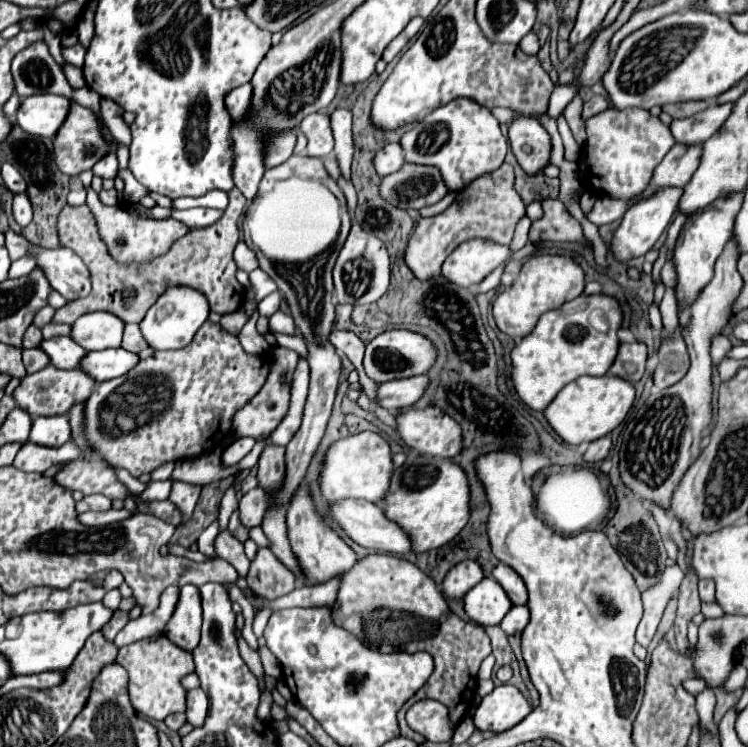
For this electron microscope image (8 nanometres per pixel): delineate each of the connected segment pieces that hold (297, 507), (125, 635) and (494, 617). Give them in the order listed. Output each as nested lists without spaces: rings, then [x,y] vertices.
[[[300,487],[298,493],[294,495],[292,503],[288,505],[288,513],[286,513],[286,533],[288,533],[288,541],[290,541],[290,549],[294,553],[294,557],[300,563],[302,569],[302,585],[320,585],[326,583],[330,579],[334,579],[336,575],[342,575],[344,571],[352,569],[356,559],[356,553],[336,535],[334,529],[330,529],[330,525],[316,513],[312,497],[308,493],[306,487]]]
[[[168,587],[164,595],[160,597],[160,607],[152,615],[140,615],[138,619],[132,619],[114,639],[118,647],[130,645],[136,639],[146,639],[148,635],[162,633],[168,619],[172,617],[172,611],[176,609],[176,599],[178,599],[178,587]]]
[[[484,577],[462,599],[466,615],[480,625],[498,625],[512,607],[508,595],[492,577]]]

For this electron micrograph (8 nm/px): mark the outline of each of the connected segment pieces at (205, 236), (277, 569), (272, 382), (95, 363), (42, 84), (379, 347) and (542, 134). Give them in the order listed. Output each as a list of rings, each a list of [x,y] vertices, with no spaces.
[[[232,189],[228,193],[229,204],[223,216],[213,225],[188,231],[184,237],[180,237],[168,253],[150,259],[146,263],[118,263],[108,251],[108,245],[102,241],[98,233],[96,219],[92,211],[86,205],[70,207],[66,205],[58,219],[58,233],[60,243],[84,259],[84,263],[90,269],[92,277],[92,291],[86,299],[76,299],[66,303],[64,307],[56,309],[54,323],[74,323],[80,315],[90,311],[108,311],[120,317],[124,323],[140,323],[146,315],[146,311],[156,303],[156,299],[170,287],[170,285],[188,285],[198,289],[208,297],[210,309],[224,315],[228,311],[234,311],[244,297],[242,285],[236,281],[236,263],[234,263],[234,247],[239,241],[239,220],[245,212],[248,204],[244,195],[240,195],[238,189]]]
[[[258,549],[246,583],[252,591],[256,591],[256,595],[270,601],[288,595],[296,587],[296,575],[284,563],[280,563],[270,549]]]
[[[278,347],[272,351],[272,371],[268,375],[268,383],[262,387],[260,395],[256,395],[248,405],[244,405],[236,415],[234,415],[234,435],[236,437],[252,437],[256,441],[266,441],[270,433],[280,425],[284,415],[288,413],[290,407],[290,381],[292,373],[298,363],[298,353],[286,347]]]
[[[116,347],[108,351],[88,351],[80,361],[80,369],[86,371],[94,381],[102,383],[102,381],[126,375],[136,363],[138,363],[138,357],[134,353],[124,351],[122,347]]]
[[[32,43],[30,47],[22,49],[14,59],[12,59],[12,77],[14,77],[14,93],[24,99],[24,97],[30,97],[30,95],[36,95],[36,93],[56,93],[56,95],[64,95],[68,99],[76,99],[80,105],[88,107],[94,111],[96,119],[100,121],[100,131],[102,131],[102,137],[112,143],[112,135],[102,119],[102,113],[100,113],[100,95],[96,95],[90,87],[82,87],[78,91],[74,91],[64,75],[64,71],[60,69],[60,65],[52,59],[52,55],[48,53],[48,47],[46,43]]]
[[[394,329],[394,331],[380,333],[366,345],[364,369],[372,381],[384,383],[388,379],[406,379],[412,375],[424,375],[434,361],[436,361],[436,349],[432,347],[430,339],[426,339],[420,333]]]
[[[516,115],[508,127],[508,139],[518,163],[526,173],[534,175],[548,163],[550,135],[538,119]]]

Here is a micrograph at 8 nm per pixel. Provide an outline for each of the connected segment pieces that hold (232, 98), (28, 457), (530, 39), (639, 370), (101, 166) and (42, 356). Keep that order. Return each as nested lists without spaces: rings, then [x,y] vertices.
[[[252,83],[236,87],[232,93],[226,95],[226,107],[236,123],[242,123],[252,109]]]
[[[68,441],[68,451],[62,447],[44,447],[36,443],[24,443],[14,459],[14,467],[20,471],[34,471],[34,473],[44,473],[46,469],[64,463],[68,459],[76,459],[80,451],[72,447],[72,441]]]
[[[530,31],[530,33],[520,41],[520,47],[522,47],[522,51],[528,53],[528,55],[530,55],[530,53],[536,55],[536,53],[540,51],[540,43],[538,43],[538,37],[534,35],[534,31]]]
[[[640,341],[634,343],[620,343],[618,355],[608,373],[626,379],[630,383],[640,381],[646,367],[646,345]]]
[[[108,151],[108,153],[96,163],[96,167],[94,167],[92,171],[94,171],[94,175],[100,175],[100,177],[104,177],[104,179],[116,177],[116,171],[118,171],[116,153],[114,153],[114,151]]]
[[[36,347],[36,349],[24,349],[22,351],[22,363],[24,363],[28,373],[34,373],[34,371],[42,369],[44,365],[50,365],[50,359],[40,347]]]

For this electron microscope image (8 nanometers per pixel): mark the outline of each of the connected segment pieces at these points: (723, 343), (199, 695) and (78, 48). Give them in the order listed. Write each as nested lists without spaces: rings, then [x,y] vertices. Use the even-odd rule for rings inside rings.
[[[716,335],[716,339],[712,339],[712,341],[718,341],[718,343],[712,344],[710,349],[712,363],[714,363],[714,365],[718,365],[718,363],[726,357],[726,353],[728,353],[728,349],[730,349],[732,345],[730,345],[730,341],[728,341],[724,335]]]
[[[202,689],[188,691],[188,709],[186,709],[188,723],[192,723],[194,727],[202,727],[206,713],[208,713],[208,695]]]
[[[78,43],[78,45],[72,45],[72,47],[64,47],[62,49],[62,55],[64,55],[64,61],[74,65],[74,67],[82,67],[84,65],[84,55],[86,55],[86,49]]]

